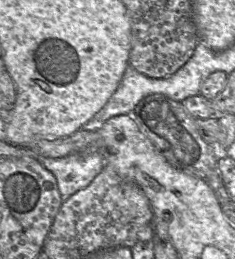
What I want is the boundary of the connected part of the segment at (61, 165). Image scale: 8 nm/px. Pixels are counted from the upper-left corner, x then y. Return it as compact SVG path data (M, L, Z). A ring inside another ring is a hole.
M75 152L61 158L39 158L44 168L55 176L61 200L86 188L105 166L98 152Z

